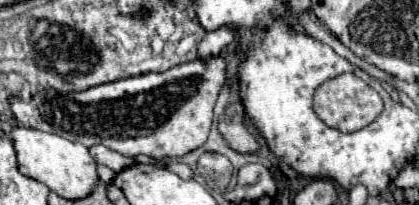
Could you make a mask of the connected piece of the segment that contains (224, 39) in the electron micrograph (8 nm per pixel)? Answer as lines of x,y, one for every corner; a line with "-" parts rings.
222,27
220,31
206,33
206,37
198,43
198,59
208,61
208,59
216,57
222,51
222,47
232,43
232,39
234,39
234,31
230,31
226,27

